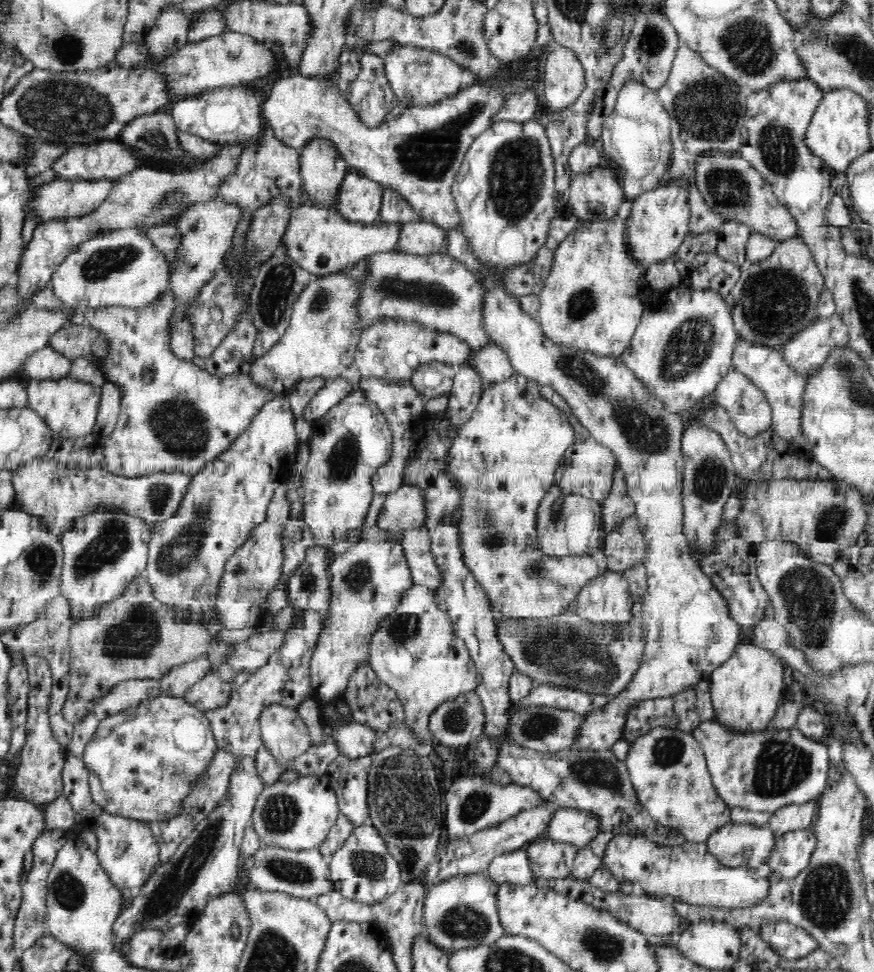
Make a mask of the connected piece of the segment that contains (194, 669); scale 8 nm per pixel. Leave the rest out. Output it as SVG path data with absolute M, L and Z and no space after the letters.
M208 652L204 653L196 660L175 666L160 678L160 695L173 698L183 698L188 694L188 690L200 682L212 668L212 663L208 659Z

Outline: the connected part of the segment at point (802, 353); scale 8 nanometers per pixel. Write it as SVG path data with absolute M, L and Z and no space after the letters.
M837 314L831 317L816 317L814 321L804 327L792 337L790 342L780 346L782 360L796 374L808 374L816 368L820 368L826 362L827 354L832 347L849 344L848 325Z

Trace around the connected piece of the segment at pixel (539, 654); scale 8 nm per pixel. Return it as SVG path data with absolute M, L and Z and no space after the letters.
M571 606L564 614L552 618L520 621L498 616L497 622L499 638L516 663L516 671L532 677L534 683L556 683L616 697L627 690L642 664L638 642L603 642L603 626L584 620Z

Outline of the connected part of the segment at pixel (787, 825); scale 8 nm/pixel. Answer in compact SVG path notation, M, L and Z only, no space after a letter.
M811 800L801 805L788 805L771 813L767 827L776 835L796 830L812 828L814 814L818 811L819 802Z

